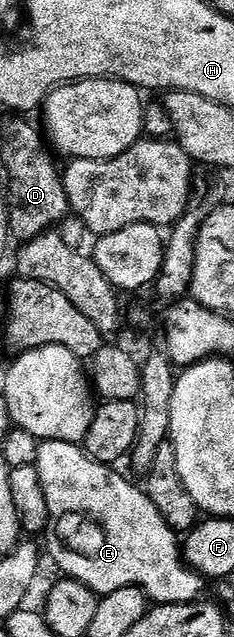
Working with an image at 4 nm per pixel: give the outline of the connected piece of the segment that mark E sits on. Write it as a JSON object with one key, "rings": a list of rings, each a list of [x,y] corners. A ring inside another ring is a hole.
{"rings":[[[60,440],[39,441],[38,443],[38,475],[40,476],[40,484],[44,488],[44,500],[48,500],[48,516],[50,522],[46,525],[44,541],[46,541],[46,550],[50,553],[50,558],[63,571],[61,572],[67,578],[75,578],[80,584],[84,584],[87,588],[94,591],[95,594],[101,596],[111,594],[120,588],[128,588],[129,586],[139,586],[145,593],[151,603],[159,606],[172,606],[183,602],[197,602],[203,597],[202,585],[204,579],[202,575],[191,570],[186,564],[185,558],[182,556],[182,548],[180,538],[176,531],[164,520],[164,516],[160,516],[160,511],[156,509],[156,504],[152,504],[152,500],[146,494],[145,489],[141,485],[138,486],[134,482],[129,482],[122,474],[117,474],[113,465],[98,462],[95,458],[90,457],[85,449],[76,442],[61,442]]]}

